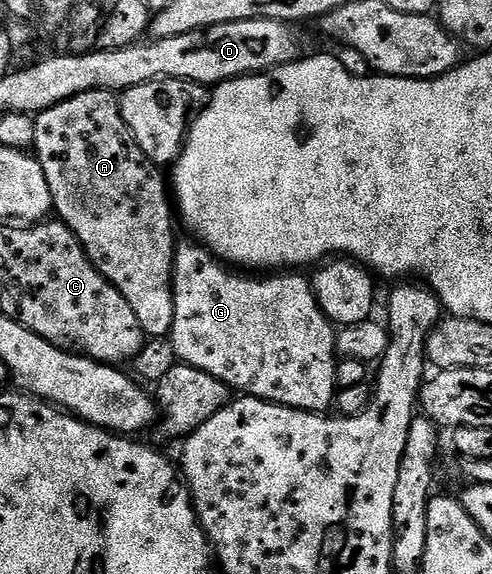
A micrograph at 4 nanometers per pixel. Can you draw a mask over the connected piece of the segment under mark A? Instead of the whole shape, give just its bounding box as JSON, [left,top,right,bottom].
[33,90,177,339]

